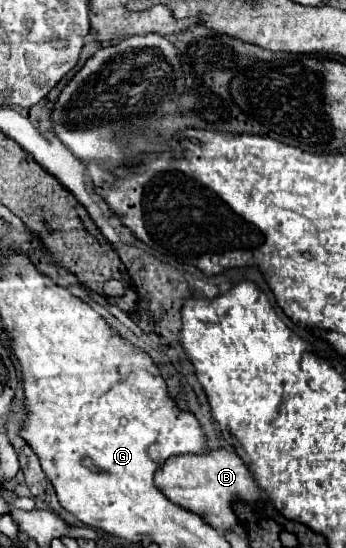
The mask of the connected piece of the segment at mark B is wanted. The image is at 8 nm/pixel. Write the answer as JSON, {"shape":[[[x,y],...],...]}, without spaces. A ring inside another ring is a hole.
{"shape":[[[211,450],[205,454],[177,454],[155,472],[155,486],[177,506],[183,506],[189,512],[201,516],[209,526],[219,532],[225,532],[237,524],[237,516],[233,514],[231,500],[241,498],[251,504],[259,504],[265,500],[265,494],[255,484],[249,468],[243,460],[229,450]]]}

